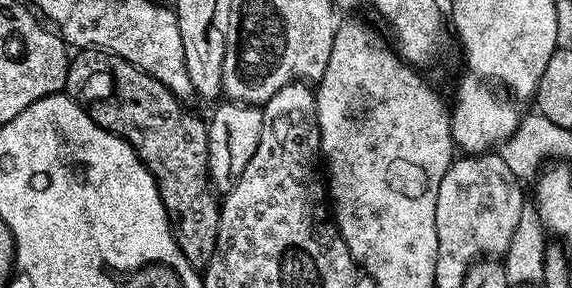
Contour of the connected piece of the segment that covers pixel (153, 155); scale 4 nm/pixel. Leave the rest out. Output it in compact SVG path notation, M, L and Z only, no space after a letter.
M93 47L79 50L69 60L64 89L67 96L77 101L88 112L90 119L98 123L98 127L132 144L132 150L156 181L160 198L166 207L168 222L172 225L174 239L177 243L182 243L180 249L186 249L186 255L196 255L198 263L206 262L206 257L212 257L210 251L214 251L216 246L214 231L218 231L220 226L220 201L208 177L208 127L205 118L195 117L190 110L184 109L185 102L175 97L162 83L158 83L158 79L107 49Z

